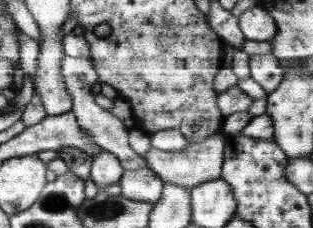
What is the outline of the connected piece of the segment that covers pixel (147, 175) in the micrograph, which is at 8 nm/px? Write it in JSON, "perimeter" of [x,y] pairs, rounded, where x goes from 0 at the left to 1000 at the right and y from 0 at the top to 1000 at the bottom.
{"perimeter":[[[482,741],[396,750],[377,803],[387,816],[387,860],[406,873],[495,895],[521,864],[524,785]]]}

